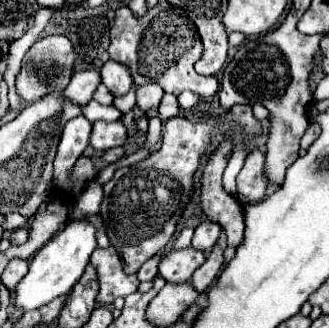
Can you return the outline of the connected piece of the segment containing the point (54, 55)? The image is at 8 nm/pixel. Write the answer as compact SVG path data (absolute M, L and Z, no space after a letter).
M50 35L50 37L38 39L30 47L30 51L26 53L26 57L22 61L22 71L16 77L18 95L26 103L32 103L32 101L44 97L46 93L52 93L56 89L64 89L70 83L70 77L74 73L74 59L76 59L76 53L74 53L74 47L72 47L68 37Z

